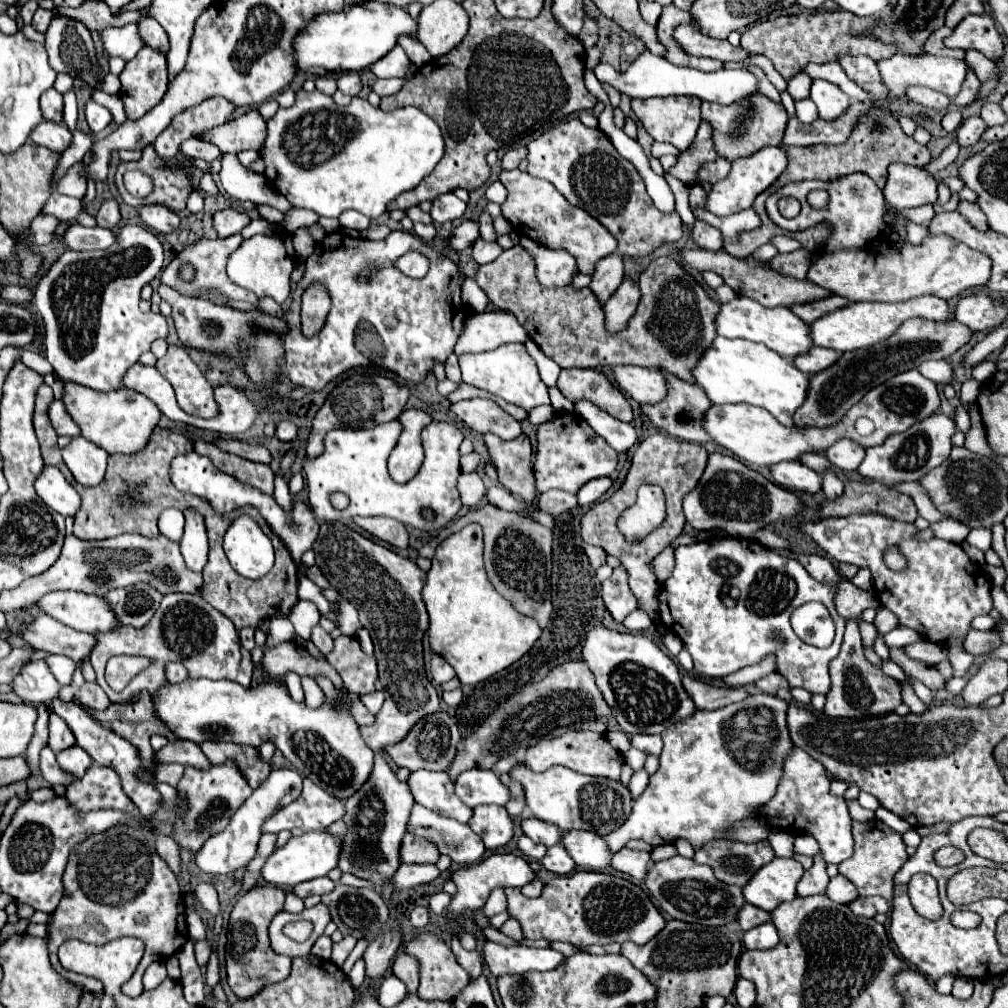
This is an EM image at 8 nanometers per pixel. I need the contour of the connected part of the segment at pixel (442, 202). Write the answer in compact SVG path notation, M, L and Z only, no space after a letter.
M452 192L448 194L440 194L432 200L432 208L430 208L430 216L434 218L434 222L450 222L456 220L464 214L466 210L466 202L458 200Z

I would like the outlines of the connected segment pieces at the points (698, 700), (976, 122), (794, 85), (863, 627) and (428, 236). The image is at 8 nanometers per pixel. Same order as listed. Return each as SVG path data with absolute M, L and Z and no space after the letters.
M684 676L682 684L686 686L686 692L690 694L698 710L718 710L728 704L740 702L748 696L746 688L716 688L690 676Z
M972 116L968 120L962 122L962 126L958 128L956 136L958 136L958 144L960 146L974 146L980 142L980 136L984 134L986 124L982 122L980 116Z
M800 73L792 78L787 84L787 92L793 100L798 101L809 97L812 78L805 73Z
M860 620L860 632L862 632L864 646L873 649L874 640L876 640L876 628L872 624L866 624L864 620Z
M414 224L414 234L424 240L424 242L432 242L436 238L436 228L434 226L422 226L422 224Z

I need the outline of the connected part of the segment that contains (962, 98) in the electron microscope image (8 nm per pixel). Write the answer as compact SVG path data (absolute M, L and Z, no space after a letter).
M970 72L968 78L964 80L960 92L954 96L952 104L956 104L956 106L968 106L968 104L972 104L976 94L978 94L978 88L980 88L980 80Z

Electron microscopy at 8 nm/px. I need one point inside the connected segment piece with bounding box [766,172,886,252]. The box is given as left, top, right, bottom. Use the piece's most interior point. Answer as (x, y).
(856, 207)

